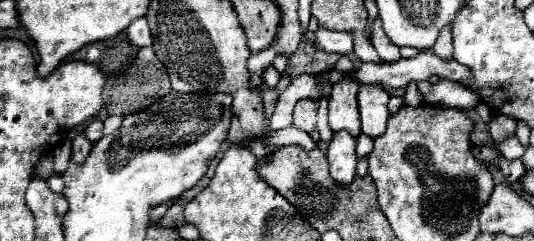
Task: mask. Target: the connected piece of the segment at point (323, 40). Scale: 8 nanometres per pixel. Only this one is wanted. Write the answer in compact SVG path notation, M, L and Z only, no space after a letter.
M319 29L317 33L317 47L327 51L327 53L339 53L339 55L349 55L353 53L353 35L343 31L329 31L329 29Z

